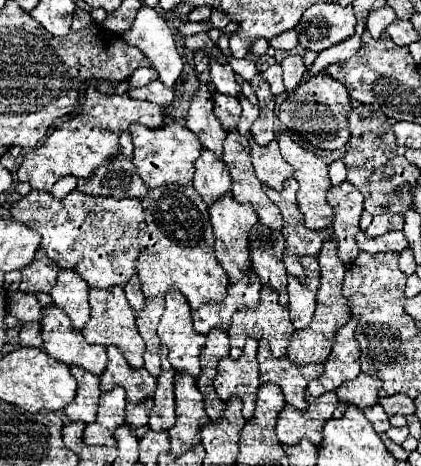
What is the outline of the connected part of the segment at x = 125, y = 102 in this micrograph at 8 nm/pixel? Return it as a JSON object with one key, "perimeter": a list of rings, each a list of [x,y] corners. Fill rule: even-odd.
{"perimeter":[[[94,88],[86,90],[84,104],[80,112],[54,128],[54,132],[46,138],[40,148],[24,154],[16,178],[20,182],[28,182],[34,190],[50,190],[62,176],[90,178],[98,166],[104,166],[110,156],[120,152],[120,134],[128,130],[132,122],[142,122],[148,128],[158,128],[164,124],[166,106],[158,106],[144,100],[132,100],[128,94],[100,94]]]}

